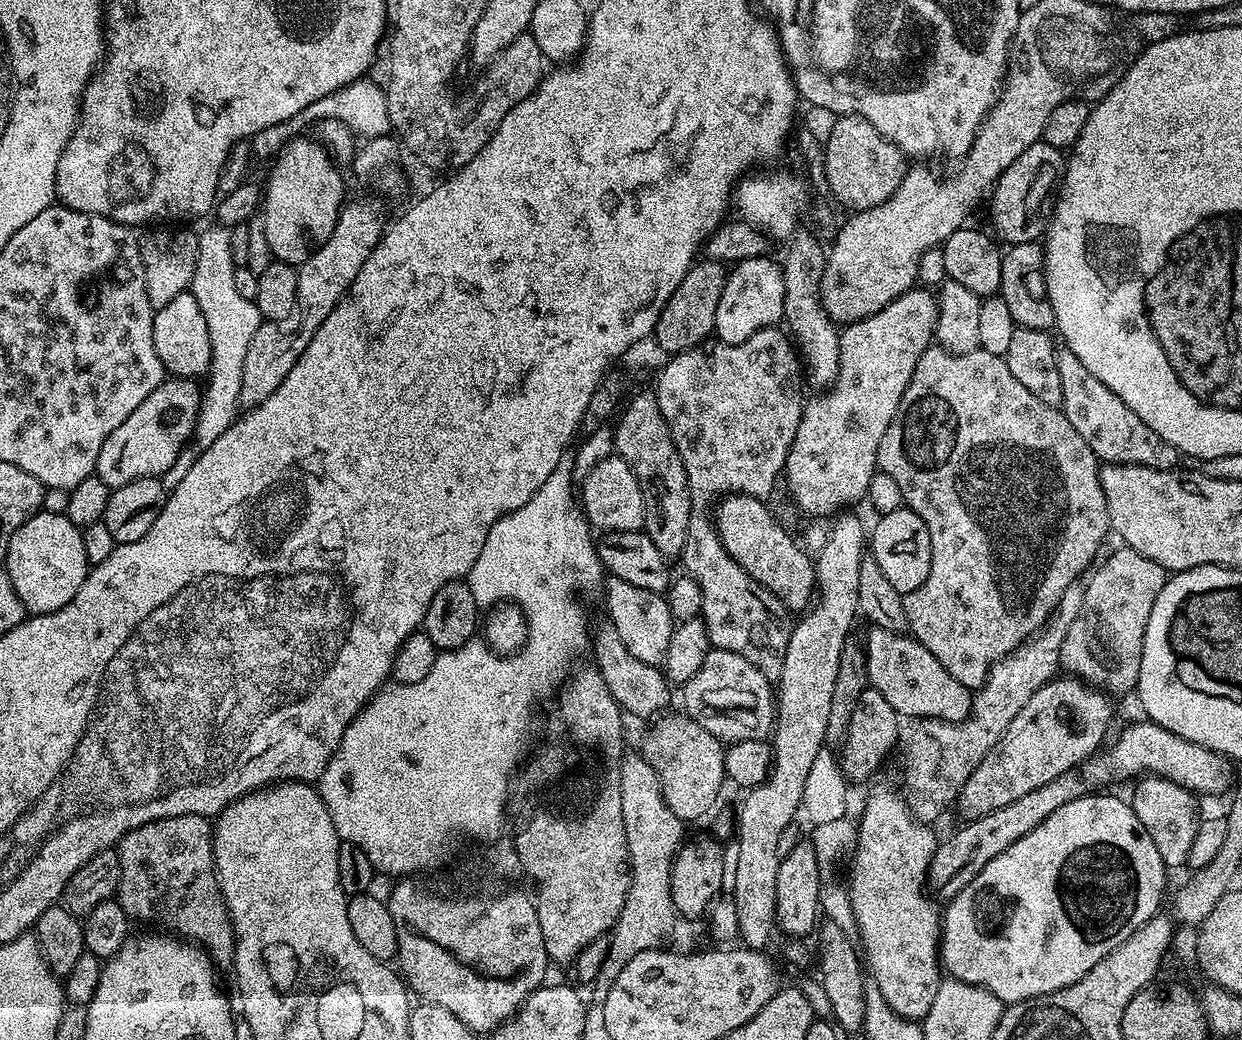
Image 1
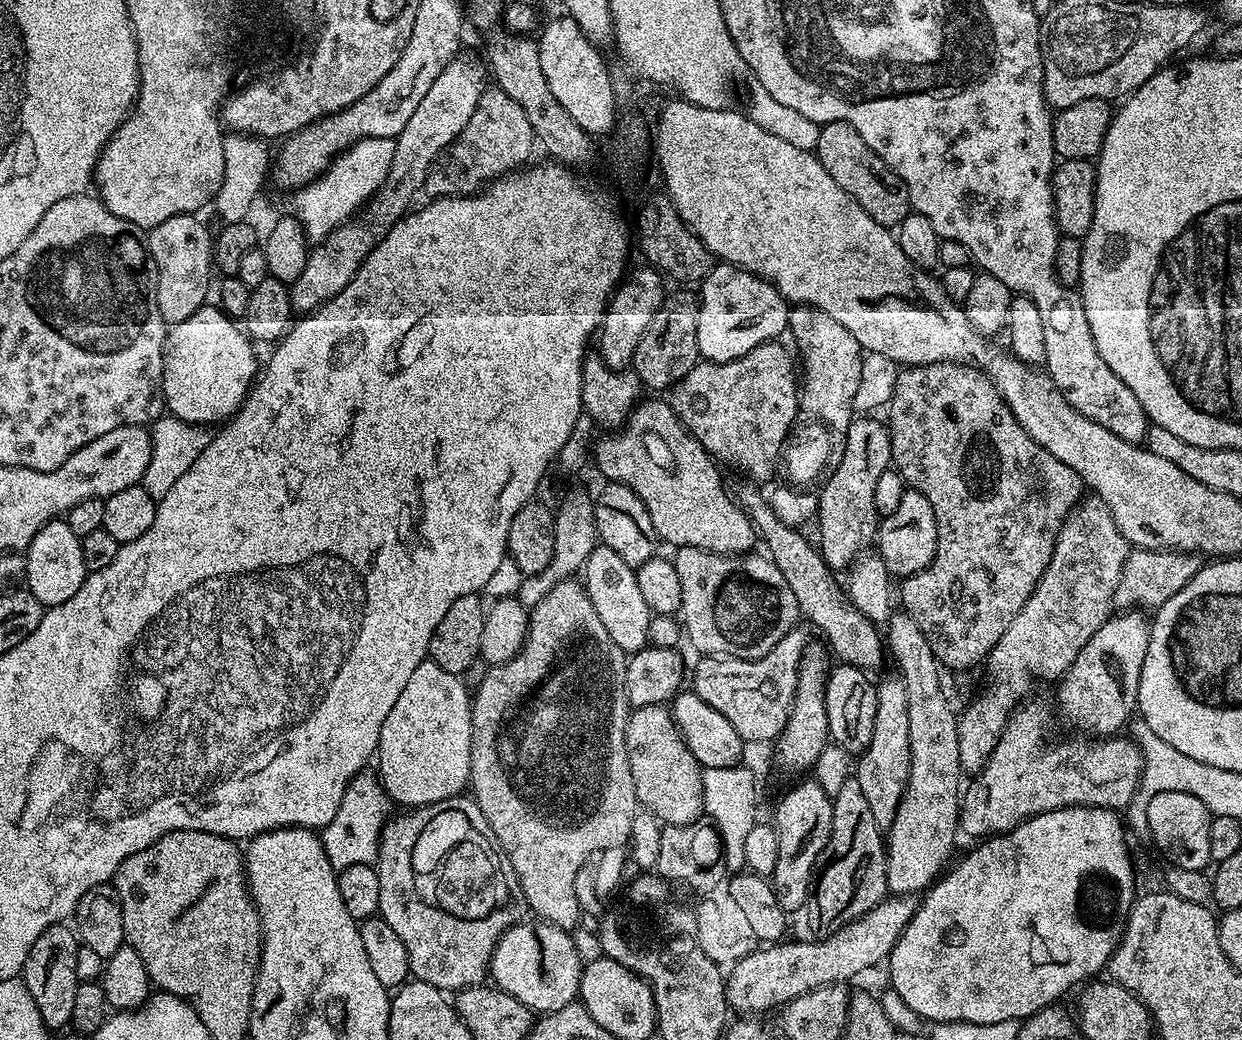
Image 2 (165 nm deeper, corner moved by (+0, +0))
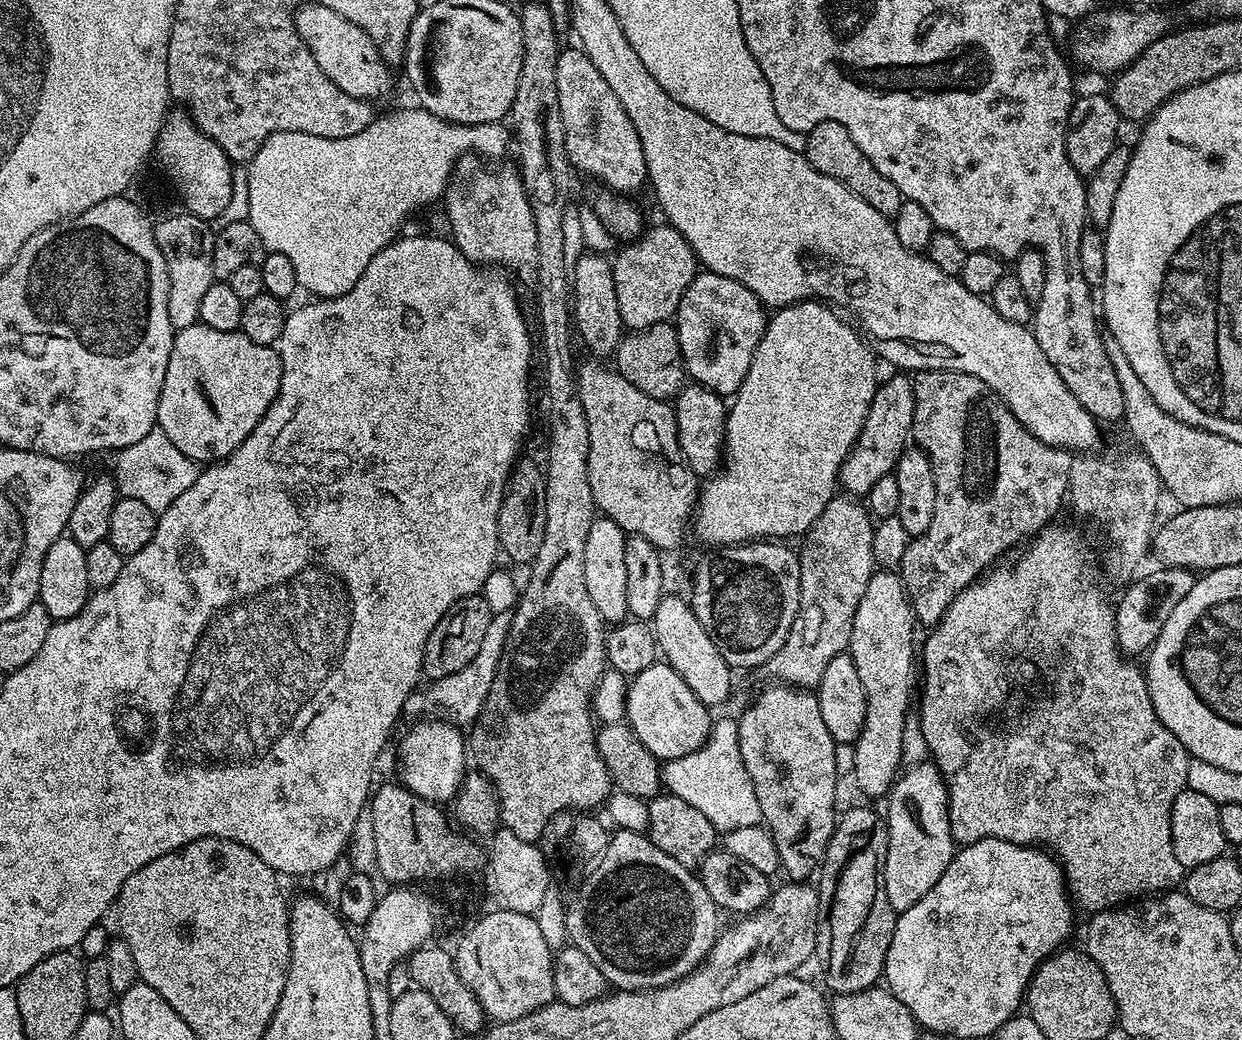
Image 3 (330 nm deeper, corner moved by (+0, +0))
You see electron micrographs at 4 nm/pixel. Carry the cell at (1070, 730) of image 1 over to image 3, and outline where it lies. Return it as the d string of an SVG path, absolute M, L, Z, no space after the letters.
M1156 567L1160 568L1146 573L1141 580L1133 579L1131 581L1133 584L1125 590L1120 604L1115 605L1116 640L1120 644L1121 652L1132 658L1136 658L1139 652L1144 654L1151 649L1153 642L1160 636L1166 618L1170 618L1170 614L1174 611L1174 606L1178 606L1178 602L1182 602L1182 598L1190 594L1190 590L1197 582L1193 569Z

